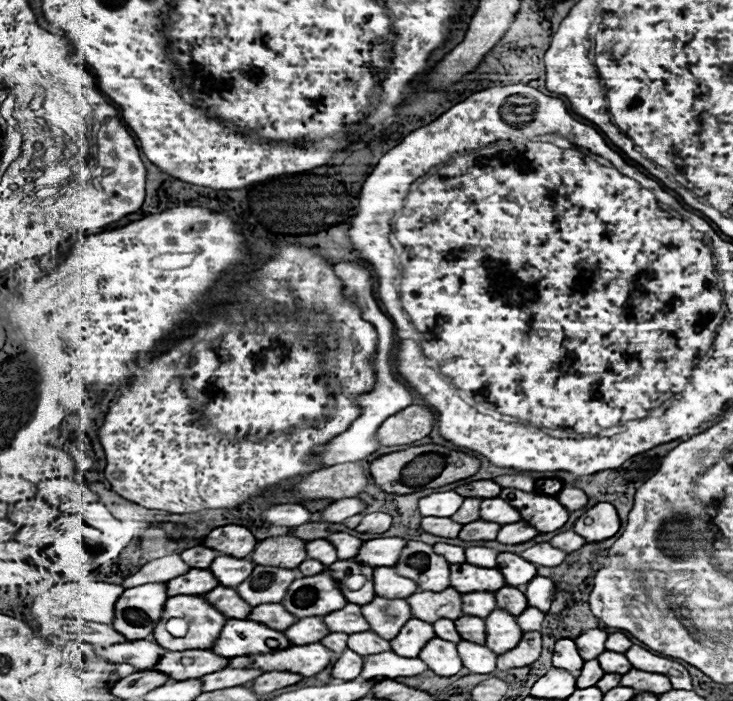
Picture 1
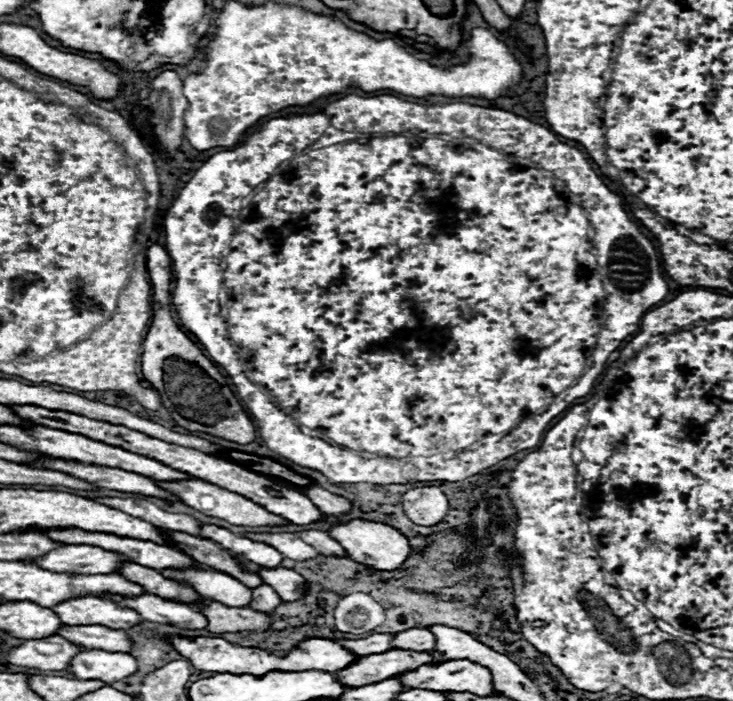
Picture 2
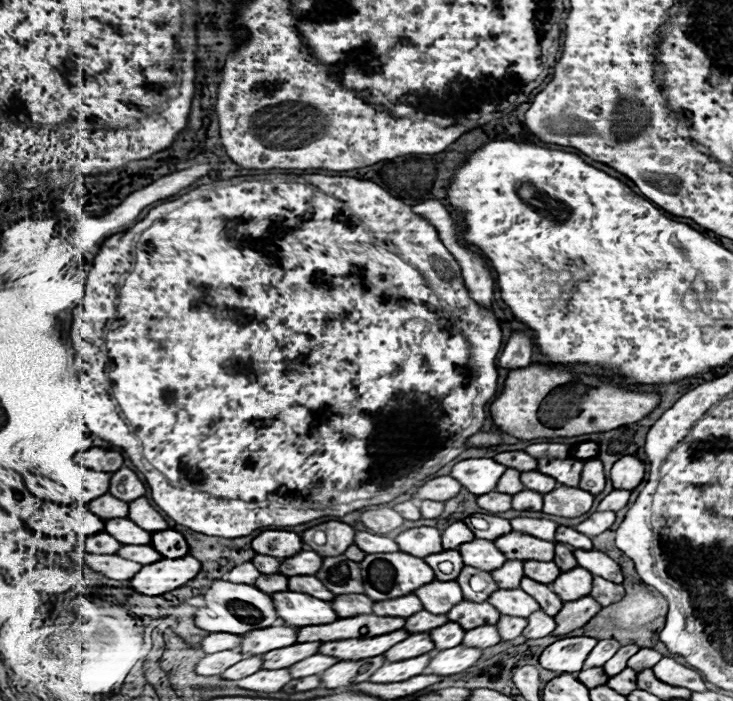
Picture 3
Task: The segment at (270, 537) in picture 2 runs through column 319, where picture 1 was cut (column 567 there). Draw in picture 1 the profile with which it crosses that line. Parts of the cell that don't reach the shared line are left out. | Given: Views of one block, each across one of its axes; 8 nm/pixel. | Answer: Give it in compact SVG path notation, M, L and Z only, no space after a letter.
M542 542L542 544L534 544L532 548L524 550L522 556L526 560L532 560L532 564L536 564L536 566L550 566L550 568L554 568L556 564L564 562L568 552L564 552L560 548L554 548L550 542Z

